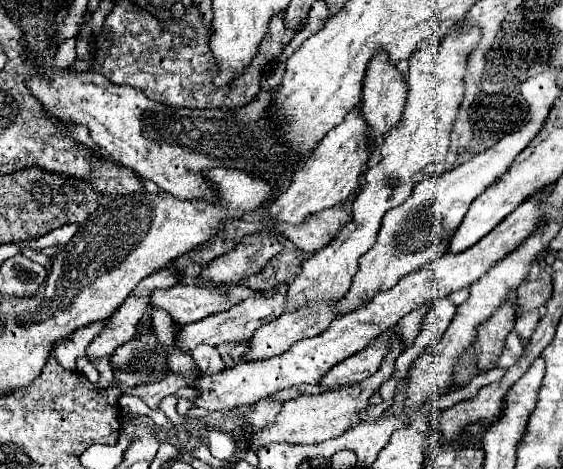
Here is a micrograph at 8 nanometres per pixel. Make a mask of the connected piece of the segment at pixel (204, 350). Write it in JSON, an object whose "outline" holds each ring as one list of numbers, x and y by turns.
{"outline":[[197,345,191,351,191,357,195,361,195,365,203,371,203,373,217,373,225,369,225,363,219,355,219,351,213,345]]}

